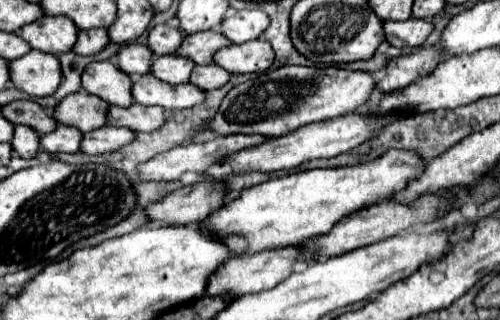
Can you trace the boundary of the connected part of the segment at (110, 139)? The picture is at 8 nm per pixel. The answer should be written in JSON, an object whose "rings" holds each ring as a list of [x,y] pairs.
{"rings":[[[104,125],[100,129],[84,133],[78,151],[84,155],[102,155],[102,153],[116,151],[122,145],[128,145],[132,139],[134,139],[134,131],[124,127]]]}

